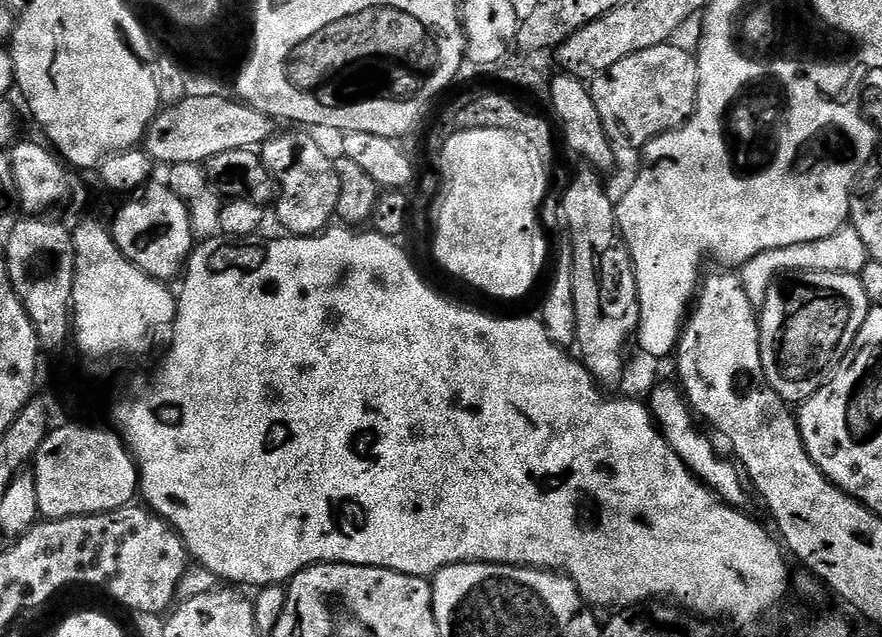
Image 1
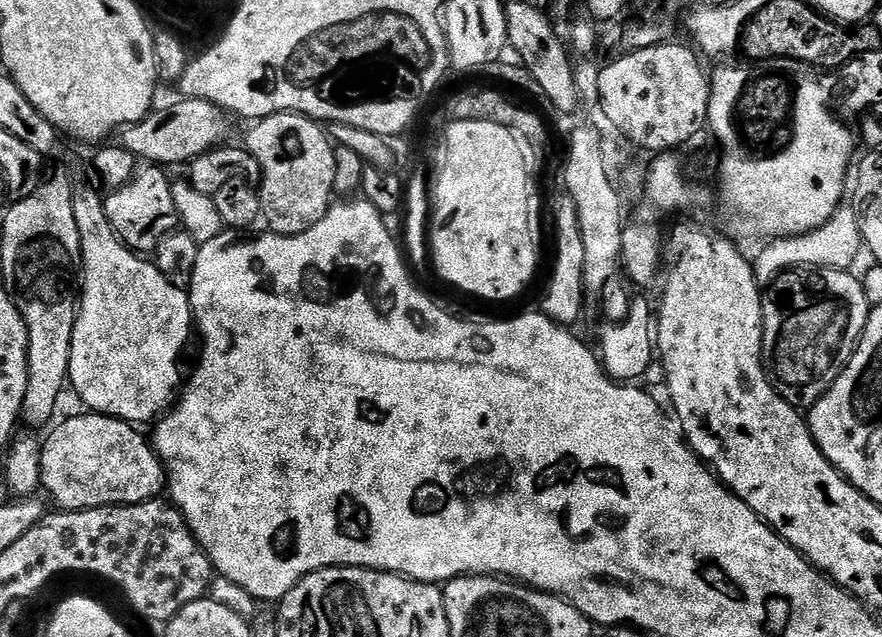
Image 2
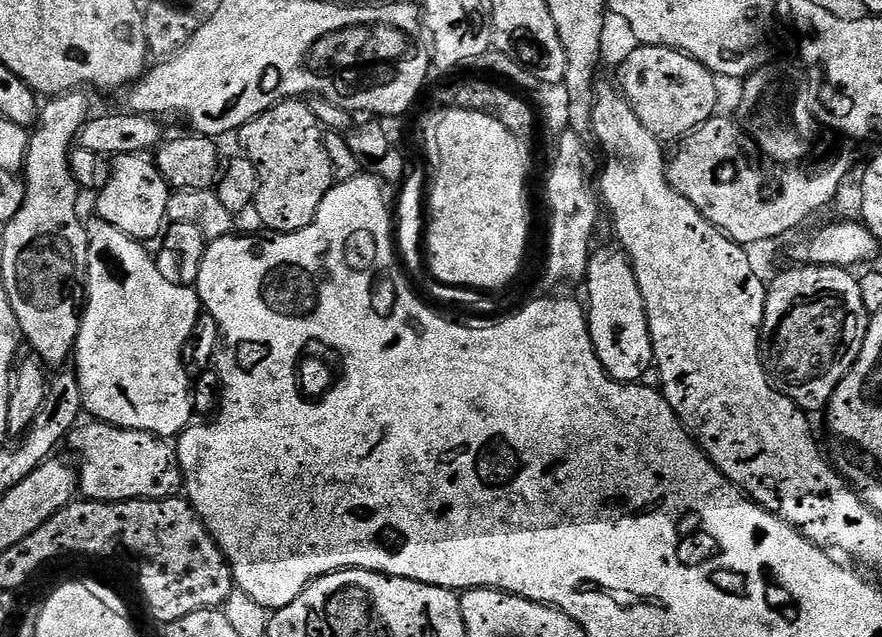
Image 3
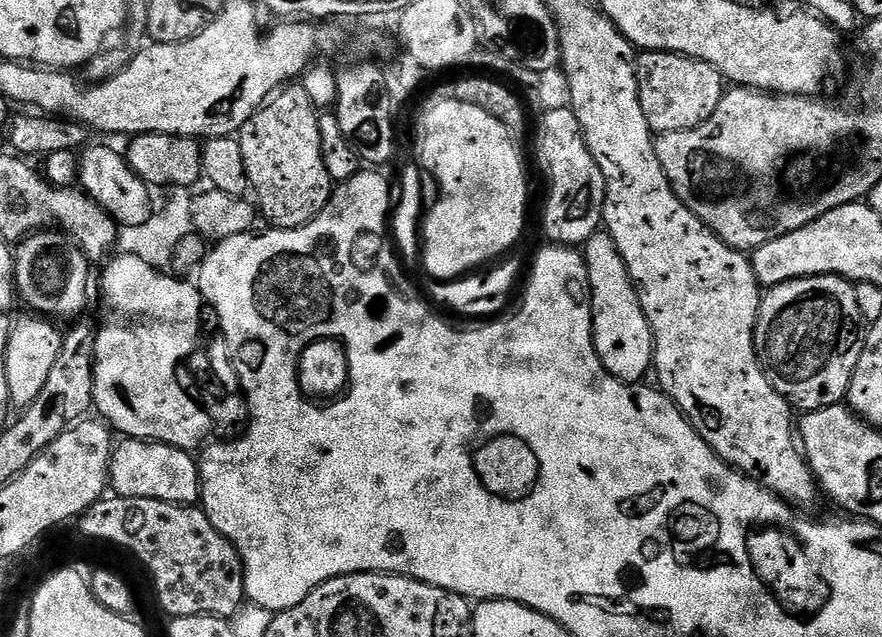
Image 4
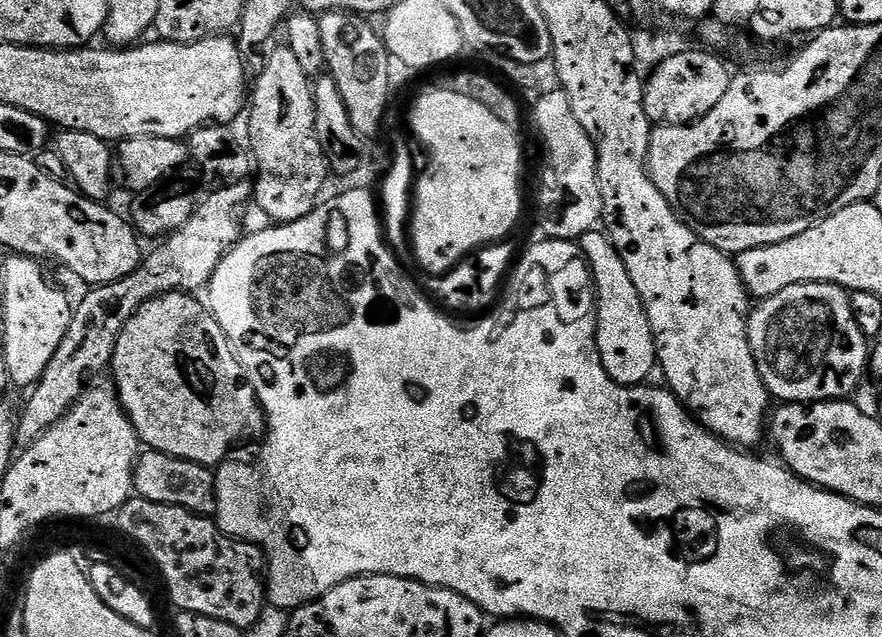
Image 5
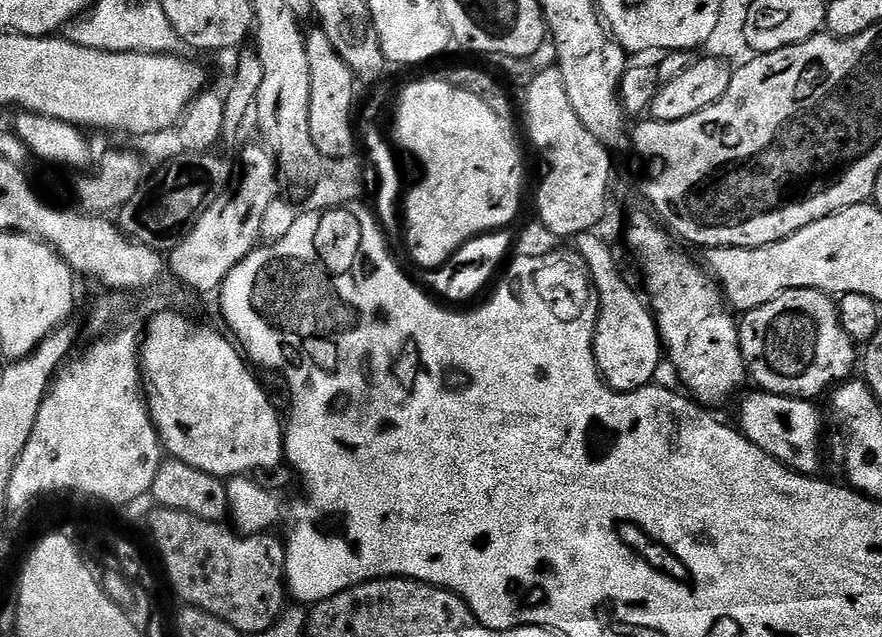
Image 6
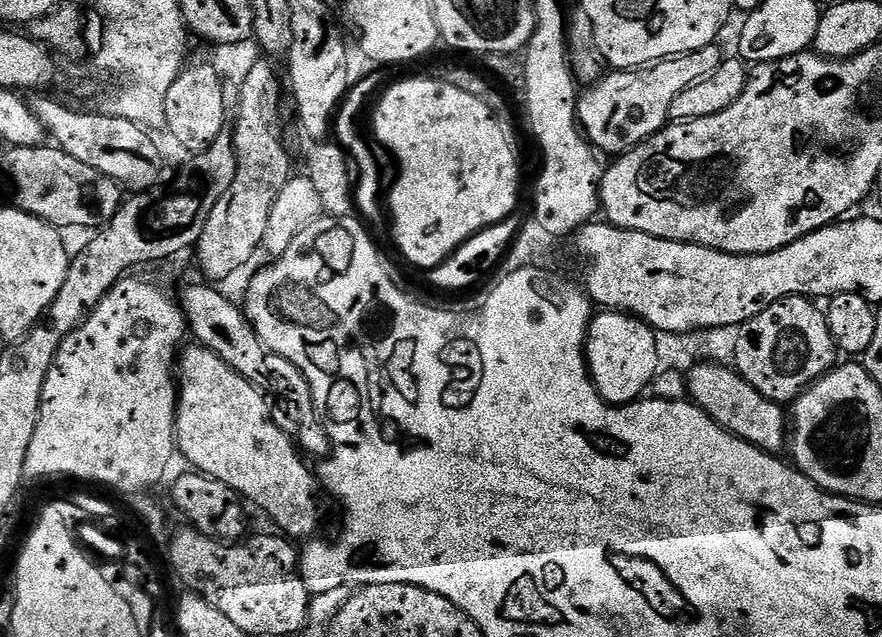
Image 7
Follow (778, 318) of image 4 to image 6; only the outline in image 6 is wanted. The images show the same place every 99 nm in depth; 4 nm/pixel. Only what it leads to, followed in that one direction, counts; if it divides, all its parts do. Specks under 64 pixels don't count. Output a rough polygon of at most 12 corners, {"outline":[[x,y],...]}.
{"outline":[[786,290],[743,313],[757,389],[817,398],[858,368],[837,301]]}

